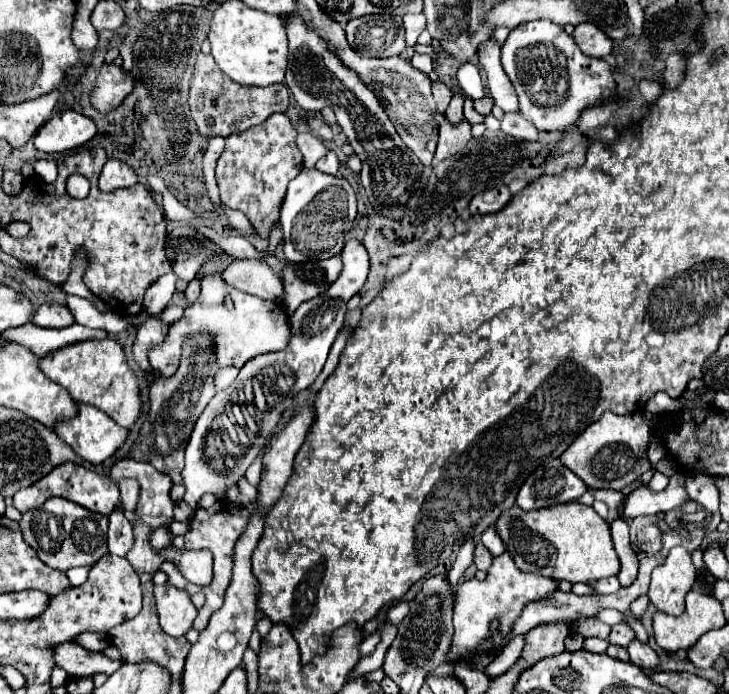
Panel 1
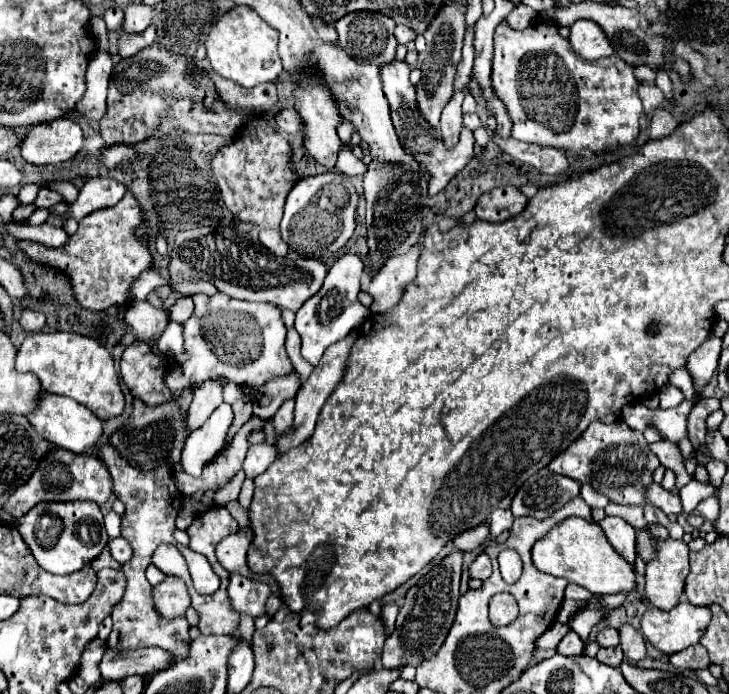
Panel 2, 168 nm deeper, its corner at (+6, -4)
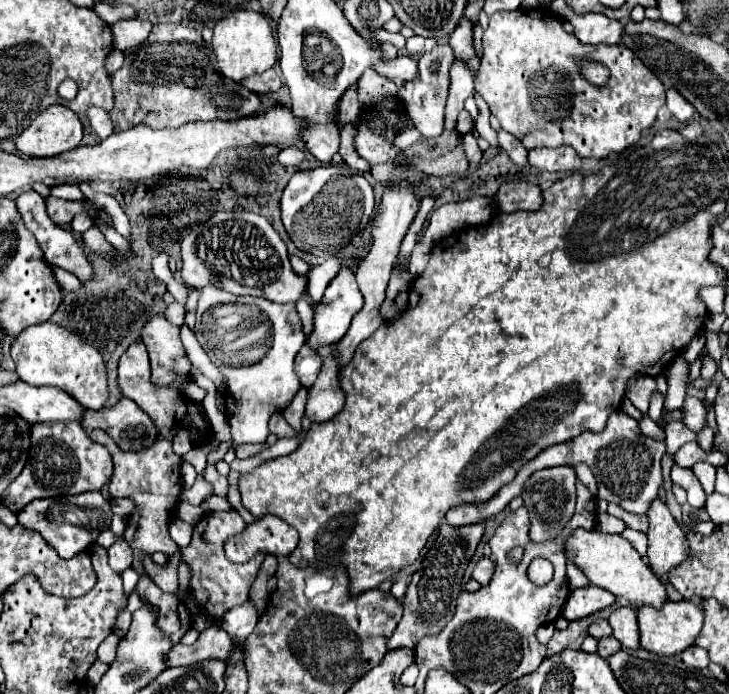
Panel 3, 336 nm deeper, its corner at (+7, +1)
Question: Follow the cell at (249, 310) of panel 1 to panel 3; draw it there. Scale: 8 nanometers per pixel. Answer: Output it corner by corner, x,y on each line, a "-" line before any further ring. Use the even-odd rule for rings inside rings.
218,287
192,289
186,301
186,325
228,381
226,413
232,441
236,445
264,443
270,433
270,415
284,411
300,389
298,375
294,373
294,357
304,345
306,335
296,305
280,305
252,295
234,295

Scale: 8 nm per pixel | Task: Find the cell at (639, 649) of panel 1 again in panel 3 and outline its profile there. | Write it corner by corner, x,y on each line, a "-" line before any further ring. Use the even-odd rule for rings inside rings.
618,607
608,619
610,627
614,629
614,637
622,643
624,651
640,649
640,633
636,623
636,611
632,607

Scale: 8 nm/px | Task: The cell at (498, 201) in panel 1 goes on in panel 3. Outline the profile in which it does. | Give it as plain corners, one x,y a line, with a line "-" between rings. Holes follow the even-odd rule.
526,181
502,183
494,197
494,203
500,213
514,213
518,209
534,211
536,207
542,205
540,187
534,183
526,183

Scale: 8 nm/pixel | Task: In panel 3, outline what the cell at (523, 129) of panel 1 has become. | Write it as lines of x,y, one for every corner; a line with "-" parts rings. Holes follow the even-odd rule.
570,147
530,149
528,163
532,167
544,169
544,171
578,171
580,169
580,157
578,157
578,153
570,151

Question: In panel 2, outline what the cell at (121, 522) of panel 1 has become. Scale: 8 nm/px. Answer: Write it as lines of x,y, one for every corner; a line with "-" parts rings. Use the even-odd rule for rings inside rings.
123,536
109,540
109,550
111,550
111,556
121,564
131,560
131,546
127,544
127,540

